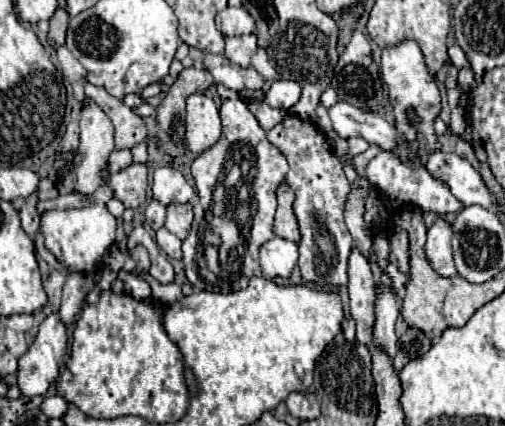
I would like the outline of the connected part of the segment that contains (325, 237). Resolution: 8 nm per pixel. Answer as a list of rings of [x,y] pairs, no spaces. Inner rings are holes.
[[[289,115],[283,123],[275,125],[269,133],[267,139],[275,145],[280,151],[285,153],[287,161],[289,161],[289,173],[287,173],[287,183],[291,185],[291,189],[295,191],[297,199],[295,199],[295,215],[299,221],[299,229],[301,229],[301,243],[299,243],[299,267],[301,267],[301,275],[303,281],[307,283],[315,283],[315,285],[345,285],[347,283],[347,257],[353,249],[353,239],[343,223],[343,207],[345,207],[345,199],[349,193],[349,181],[341,169],[339,159],[335,157],[335,153],[331,151],[325,133],[311,121],[303,121],[295,115]]]

